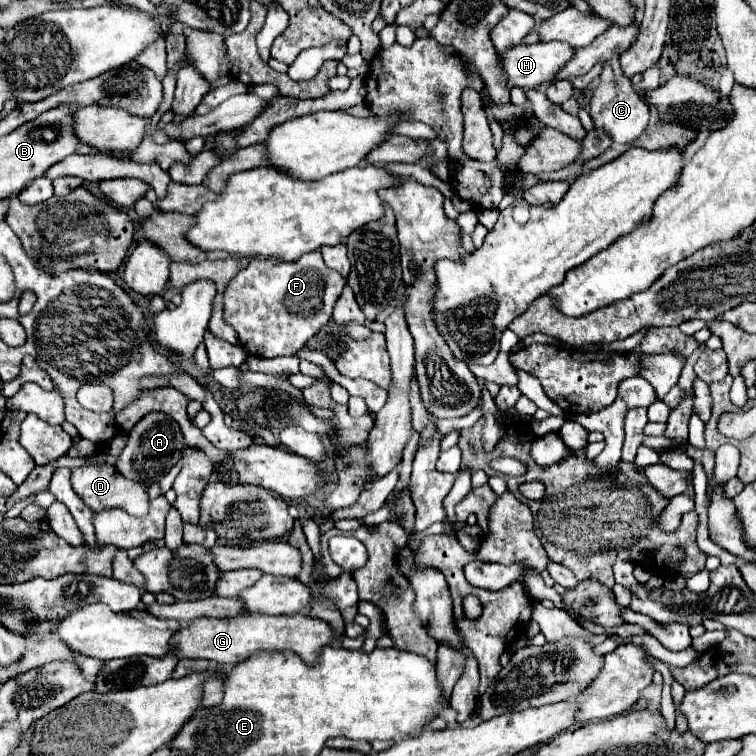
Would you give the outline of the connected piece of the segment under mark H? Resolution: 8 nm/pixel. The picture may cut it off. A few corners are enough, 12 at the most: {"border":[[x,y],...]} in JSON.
{"border":[[567,43],[515,45],[499,55],[507,89],[547,83],[571,59]]}

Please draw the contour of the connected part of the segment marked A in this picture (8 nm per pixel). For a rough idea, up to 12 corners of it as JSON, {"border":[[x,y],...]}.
{"border":[[149,413],[115,467],[149,487],[179,461],[181,427]]}

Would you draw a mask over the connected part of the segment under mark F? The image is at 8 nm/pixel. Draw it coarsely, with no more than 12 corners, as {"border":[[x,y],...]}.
{"border":[[319,251],[253,259],[223,317],[255,357],[295,355],[345,287]]}

